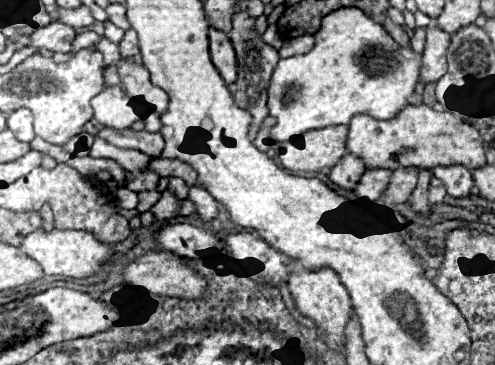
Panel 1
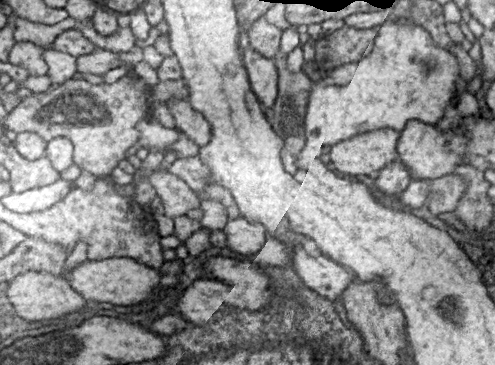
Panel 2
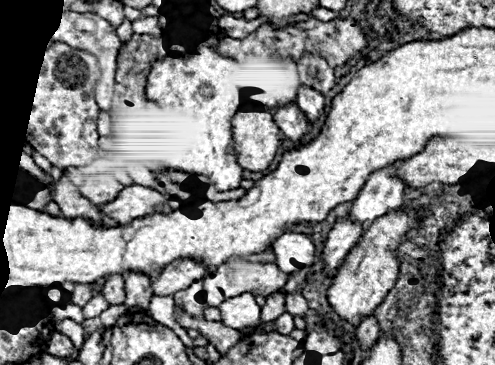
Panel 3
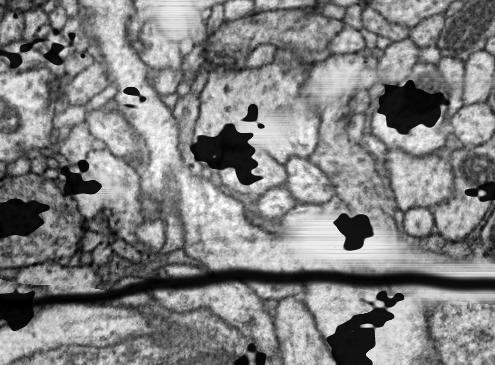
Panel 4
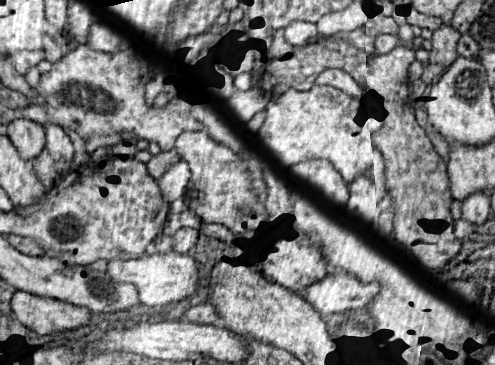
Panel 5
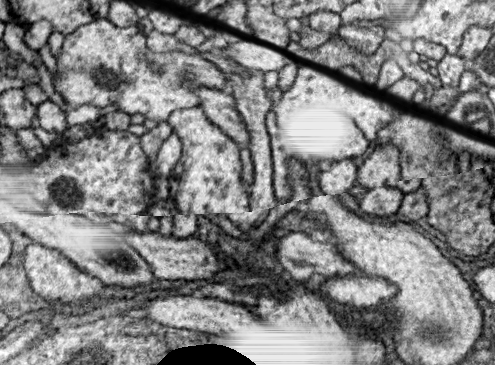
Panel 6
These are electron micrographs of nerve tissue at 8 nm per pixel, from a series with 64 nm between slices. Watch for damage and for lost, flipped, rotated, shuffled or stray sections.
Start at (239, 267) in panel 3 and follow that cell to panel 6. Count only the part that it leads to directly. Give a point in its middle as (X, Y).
(208, 181)

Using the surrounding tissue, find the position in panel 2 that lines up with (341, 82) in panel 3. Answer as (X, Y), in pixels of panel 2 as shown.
(434, 224)

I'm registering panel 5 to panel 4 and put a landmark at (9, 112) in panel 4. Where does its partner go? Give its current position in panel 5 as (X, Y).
(99, 93)

